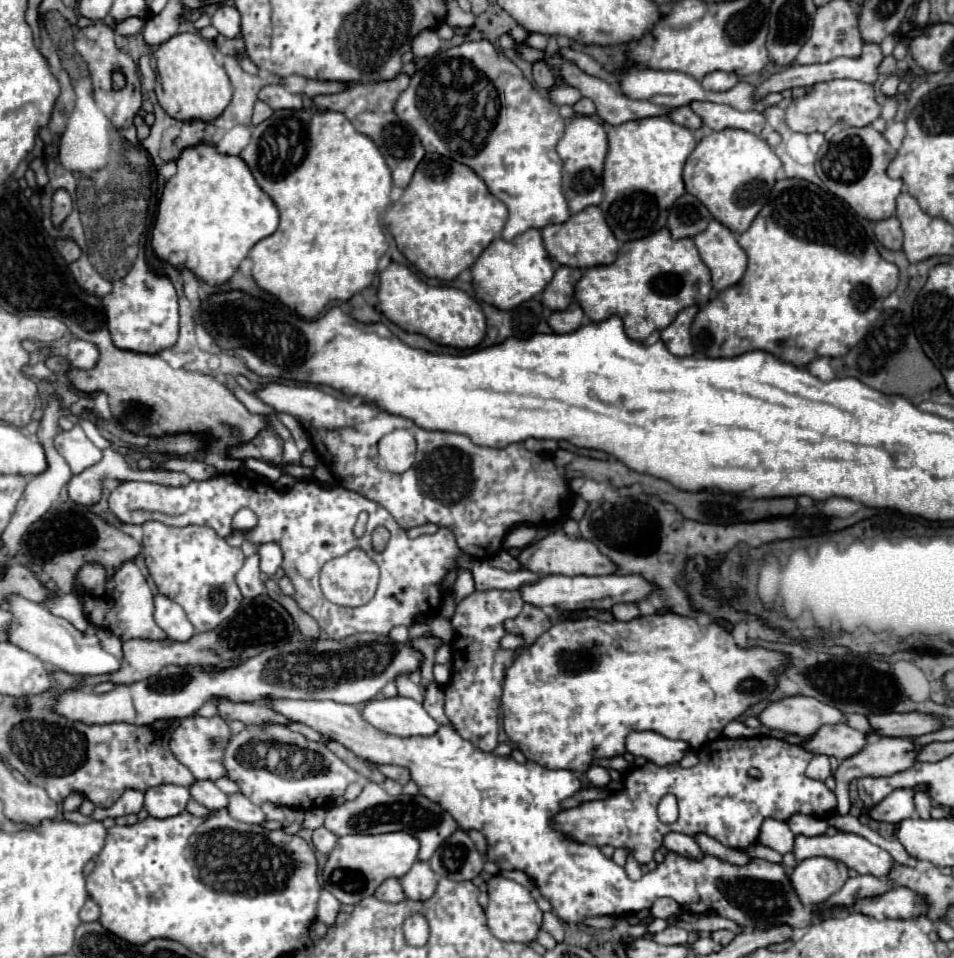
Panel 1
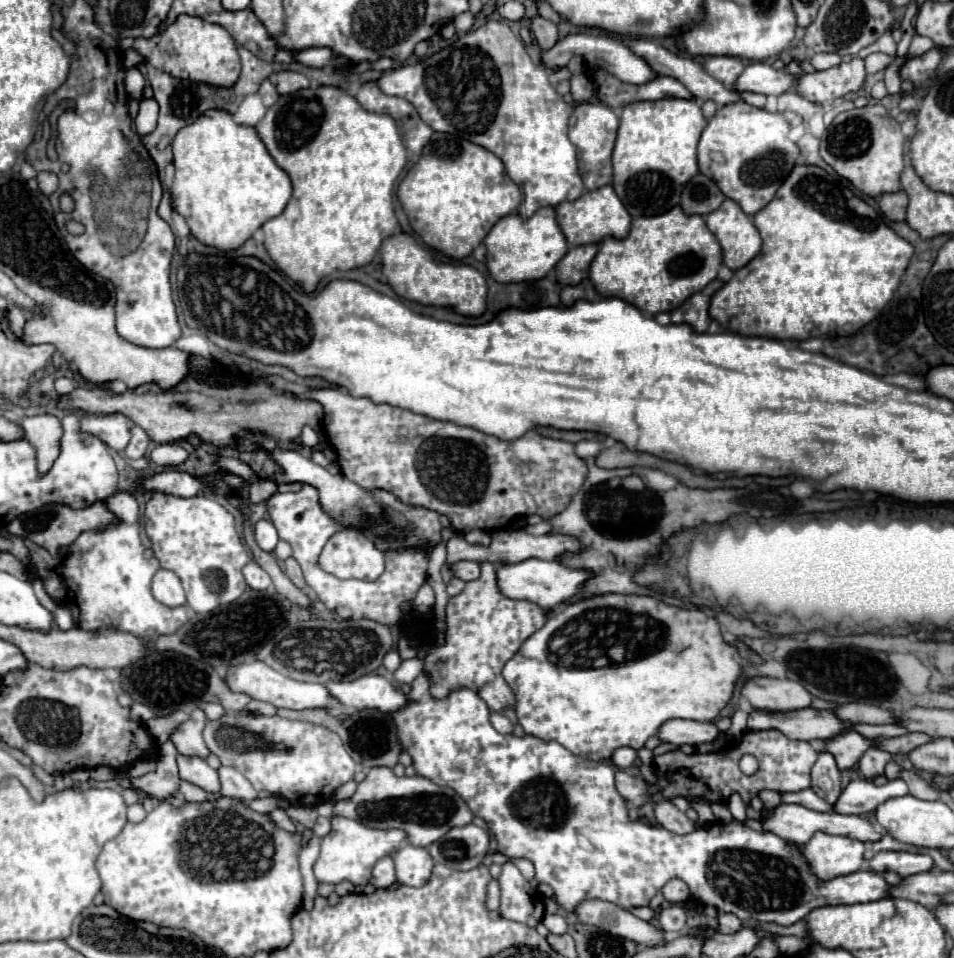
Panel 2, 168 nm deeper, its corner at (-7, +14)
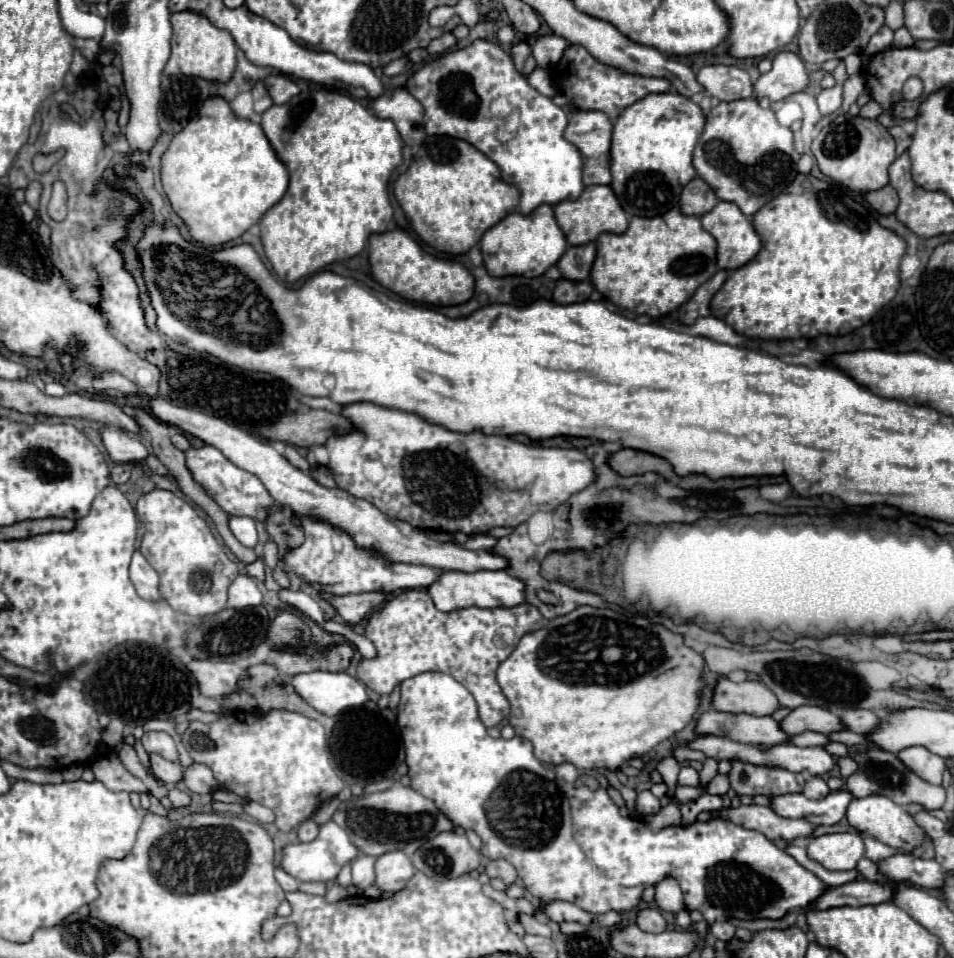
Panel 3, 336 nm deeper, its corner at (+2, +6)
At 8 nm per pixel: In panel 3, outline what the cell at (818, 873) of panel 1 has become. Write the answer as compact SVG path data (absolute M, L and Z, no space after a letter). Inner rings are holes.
M823 834L809 840L807 854L827 870L853 870L865 854L861 834Z

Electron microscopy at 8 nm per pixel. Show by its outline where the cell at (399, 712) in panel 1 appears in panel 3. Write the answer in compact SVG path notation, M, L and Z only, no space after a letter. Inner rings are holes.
M307 672L287 678L297 696L325 716L335 716L343 710L367 702L367 688L347 672Z

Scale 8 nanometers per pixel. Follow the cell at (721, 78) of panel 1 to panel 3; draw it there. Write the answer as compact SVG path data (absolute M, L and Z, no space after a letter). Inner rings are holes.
M703 66L697 72L697 82L705 88L709 96L719 100L739 100L753 96L753 84L749 74L739 66Z

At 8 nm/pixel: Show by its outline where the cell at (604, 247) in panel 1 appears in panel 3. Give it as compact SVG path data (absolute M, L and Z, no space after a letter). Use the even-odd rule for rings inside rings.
M599 184L585 186L585 190L581 192L581 196L577 200L559 202L555 206L555 218L557 218L559 228L565 232L567 242L573 246L593 242L603 232L623 234L627 228L627 218L625 218L625 212L623 212L615 192L611 190L611 186L599 186Z

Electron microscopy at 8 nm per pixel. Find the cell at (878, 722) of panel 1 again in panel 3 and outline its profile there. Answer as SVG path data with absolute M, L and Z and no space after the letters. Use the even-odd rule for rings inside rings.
M813 706L791 710L779 722L779 726L787 734L801 734L805 730L821 732L821 734L831 734L831 732L843 730L843 724L841 724L841 720L835 714L831 714L825 708L813 708Z

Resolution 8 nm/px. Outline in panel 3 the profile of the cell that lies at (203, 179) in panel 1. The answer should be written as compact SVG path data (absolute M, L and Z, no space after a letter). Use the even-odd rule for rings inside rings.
M211 96L203 102L197 118L193 118L179 134L173 136L161 158L161 182L173 210L189 226L189 234L203 246L221 246L247 232L271 206L283 198L289 172L267 140L261 124L235 116L225 98Z

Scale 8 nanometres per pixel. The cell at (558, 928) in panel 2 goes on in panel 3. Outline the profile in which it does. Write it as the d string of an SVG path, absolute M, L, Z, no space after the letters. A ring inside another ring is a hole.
M519 914L519 924L525 928L527 934L539 934L539 936L551 936L551 928L545 922L539 922L533 914Z

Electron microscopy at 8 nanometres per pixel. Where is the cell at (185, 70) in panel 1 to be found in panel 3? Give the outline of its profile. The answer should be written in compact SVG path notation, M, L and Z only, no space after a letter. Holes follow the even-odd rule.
M181 10L171 14L173 22L173 40L171 40L171 58L165 66L165 74L187 74L187 76L201 76L207 80L229 82L237 64L237 46L233 36L217 28L209 22L207 16L201 16L193 10Z

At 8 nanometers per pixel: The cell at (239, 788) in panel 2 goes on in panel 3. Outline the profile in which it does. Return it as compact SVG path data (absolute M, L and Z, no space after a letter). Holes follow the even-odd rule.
M195 762L189 768L185 768L183 784L187 786L187 790L197 794L211 794L215 788L219 788L219 782L215 780L213 772L203 764L195 764Z

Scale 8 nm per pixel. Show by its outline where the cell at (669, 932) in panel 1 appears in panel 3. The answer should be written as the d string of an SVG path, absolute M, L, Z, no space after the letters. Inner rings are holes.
M645 908L637 912L637 926L645 932L663 932L667 928L667 922L659 910Z

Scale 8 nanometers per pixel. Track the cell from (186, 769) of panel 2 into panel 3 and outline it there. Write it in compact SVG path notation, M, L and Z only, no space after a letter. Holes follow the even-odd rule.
M149 754L151 774L163 784L177 784L183 778L183 768L179 762L169 762L157 754Z

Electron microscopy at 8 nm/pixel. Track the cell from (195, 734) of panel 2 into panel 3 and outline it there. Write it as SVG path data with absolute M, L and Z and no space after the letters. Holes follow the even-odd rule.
M145 732L141 736L141 744L149 754L159 754L165 760L177 760L177 746L175 740L167 732Z

